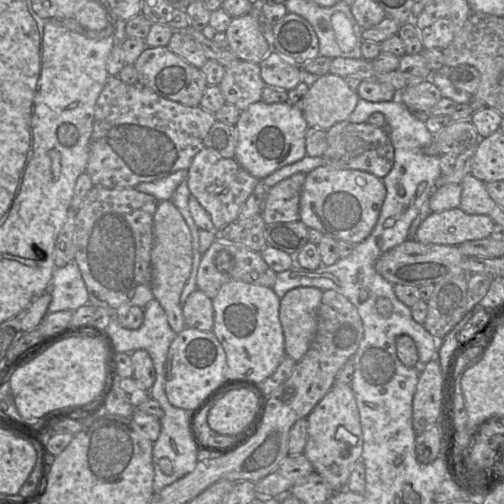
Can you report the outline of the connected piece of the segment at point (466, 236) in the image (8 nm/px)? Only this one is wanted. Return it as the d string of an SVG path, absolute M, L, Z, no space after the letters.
M459 207L441 212L430 212L418 227L415 239L423 244L458 246L466 241L489 238L495 223L487 215L472 215Z

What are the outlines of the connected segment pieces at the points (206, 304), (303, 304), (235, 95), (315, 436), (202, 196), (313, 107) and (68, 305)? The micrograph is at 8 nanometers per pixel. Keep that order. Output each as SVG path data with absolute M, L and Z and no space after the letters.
M194 290L182 306L186 327L200 331L212 331L214 309L212 300L201 290Z
M297 287L280 300L279 319L284 333L285 354L299 362L317 331L317 311L322 293L315 287Z
M236 60L226 67L218 86L226 104L243 111L249 105L261 101L266 84L261 78L259 64Z
M334 384L307 416L307 441L303 455L334 492L346 489L354 465L361 461L363 437L355 395L348 384Z
M203 148L188 168L188 188L191 195L210 216L216 230L238 220L238 214L259 179L246 171L235 158L224 158L212 149Z
M328 73L319 76L309 87L304 101L303 116L309 127L327 131L333 125L346 121L356 108L359 99L357 91L351 89L343 77Z
M75 261L55 268L50 283L51 301L48 313L75 311L89 303L89 295L79 267Z

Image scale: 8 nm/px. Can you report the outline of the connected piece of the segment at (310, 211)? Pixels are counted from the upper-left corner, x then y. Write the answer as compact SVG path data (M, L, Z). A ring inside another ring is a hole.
M320 166L306 175L300 198L300 221L324 236L356 245L372 232L385 197L383 181L371 173Z

